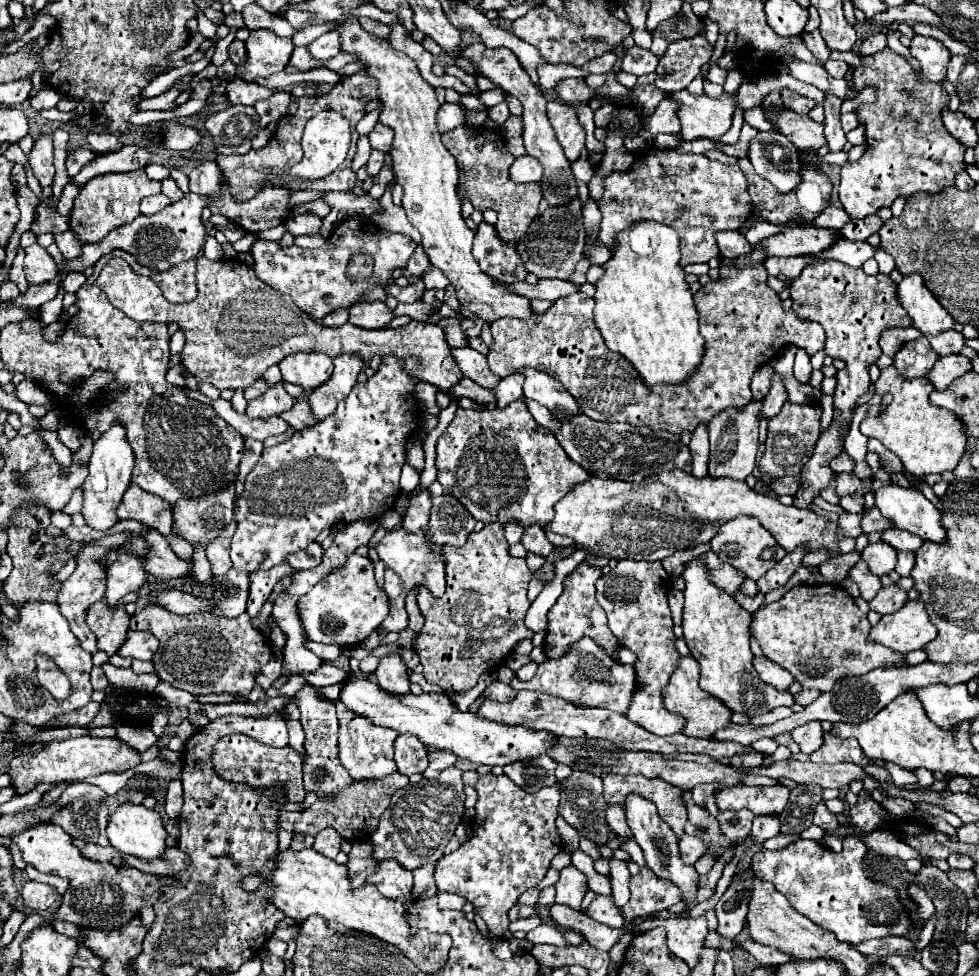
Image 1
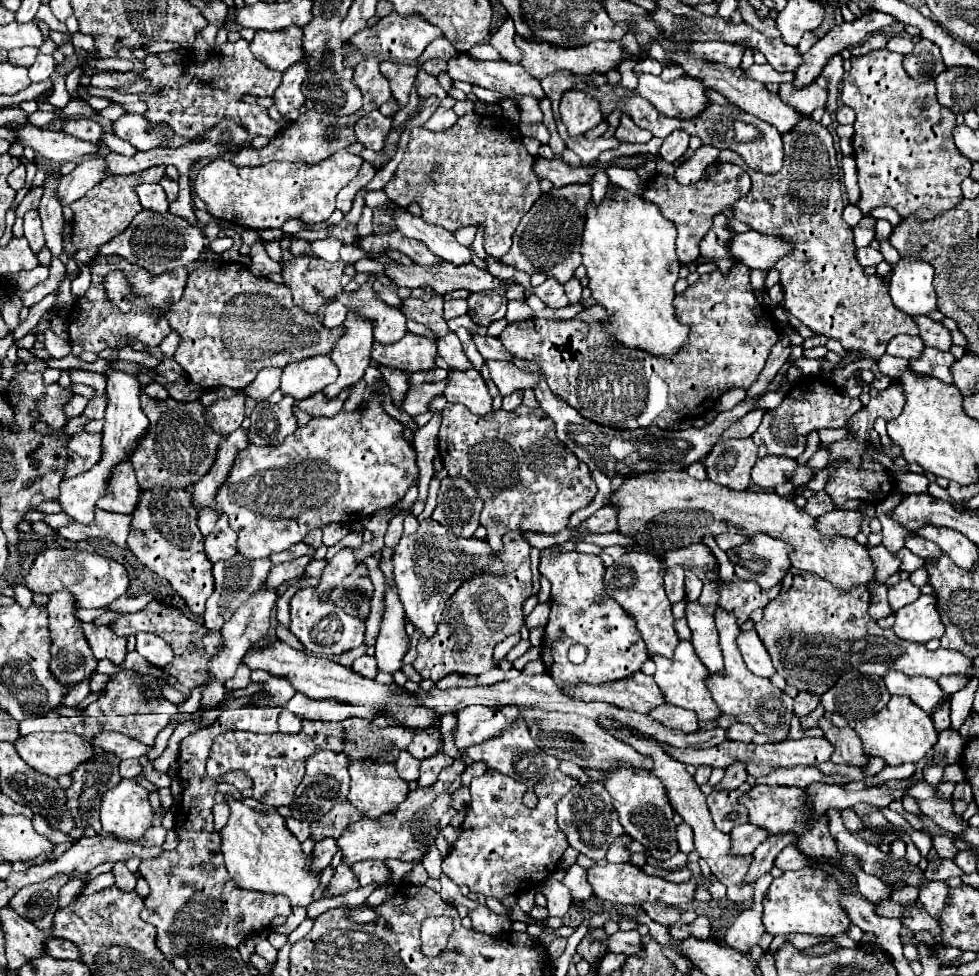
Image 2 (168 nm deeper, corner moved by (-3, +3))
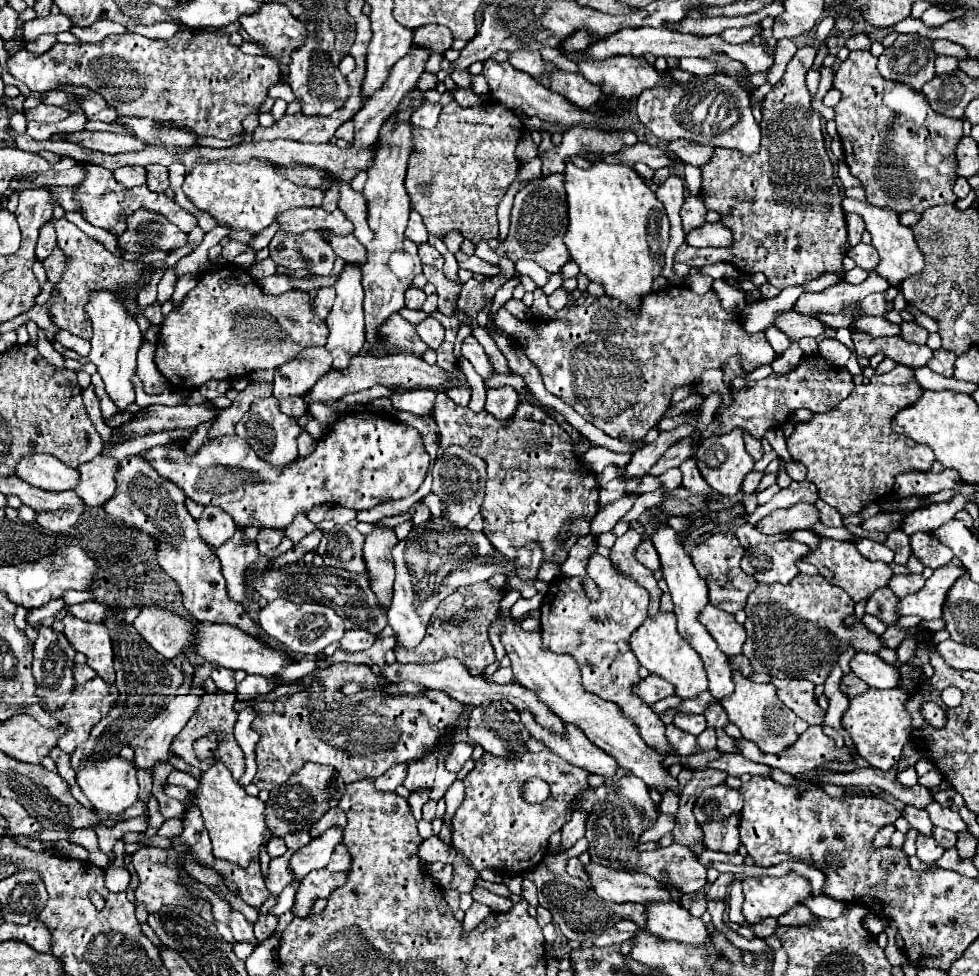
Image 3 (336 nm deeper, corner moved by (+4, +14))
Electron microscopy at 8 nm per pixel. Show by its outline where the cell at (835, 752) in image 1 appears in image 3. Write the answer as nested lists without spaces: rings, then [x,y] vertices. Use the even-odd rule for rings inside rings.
[[[773,678],[773,684],[777,686],[781,702],[785,702],[787,708],[791,708],[799,718],[813,726],[823,726],[825,710],[819,708],[817,698],[813,694],[813,684],[805,680],[777,680]]]

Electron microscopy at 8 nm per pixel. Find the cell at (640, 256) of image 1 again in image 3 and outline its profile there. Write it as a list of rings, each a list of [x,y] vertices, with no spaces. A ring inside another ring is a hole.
[[[599,162],[587,170],[569,164],[565,168],[565,190],[569,204],[569,228],[565,234],[565,246],[571,252],[571,260],[577,262],[581,274],[605,288],[605,296],[619,300],[627,306],[629,312],[637,314],[641,298],[653,290],[653,280],[665,266],[665,248],[669,242],[669,218],[665,214],[665,206],[633,168],[621,164]]]

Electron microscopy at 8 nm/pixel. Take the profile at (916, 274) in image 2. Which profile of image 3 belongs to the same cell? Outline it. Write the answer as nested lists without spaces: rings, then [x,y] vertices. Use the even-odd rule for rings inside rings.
[[[843,198],[843,210],[845,212],[855,212],[859,214],[865,222],[867,222],[867,230],[871,232],[871,238],[873,238],[873,246],[877,248],[879,252],[879,264],[875,266],[875,272],[885,278],[891,286],[899,286],[905,278],[913,276],[913,274],[919,274],[925,266],[925,256],[923,252],[919,250],[915,238],[913,238],[913,232],[911,228],[903,226],[899,222],[899,216],[893,212],[893,210],[887,210],[887,208],[877,208],[877,206],[871,206],[871,204],[865,204],[865,202],[859,202],[855,198]]]

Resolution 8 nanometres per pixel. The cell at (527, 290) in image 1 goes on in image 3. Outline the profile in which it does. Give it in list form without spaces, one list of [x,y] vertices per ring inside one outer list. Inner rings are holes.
[[[321,232],[321,236],[325,240],[329,240],[329,244],[333,246],[333,252],[337,256],[341,256],[345,262],[349,262],[349,264],[353,262],[359,266],[365,264],[365,246],[361,246],[353,234],[351,236],[335,236],[329,232]]]

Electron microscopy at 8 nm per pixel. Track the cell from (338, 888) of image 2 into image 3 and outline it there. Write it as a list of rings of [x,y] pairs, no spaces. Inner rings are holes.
[[[327,868],[309,872],[303,878],[303,882],[301,882],[299,890],[297,890],[297,896],[295,896],[295,906],[293,906],[295,916],[301,916],[301,918],[309,916],[309,908],[315,902],[315,898],[329,898],[329,894],[335,888],[343,886],[347,882],[347,878],[349,878],[347,872],[335,872],[333,874]]]

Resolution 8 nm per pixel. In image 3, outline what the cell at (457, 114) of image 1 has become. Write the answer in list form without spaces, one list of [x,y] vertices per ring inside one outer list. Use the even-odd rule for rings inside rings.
[[[425,102],[423,106],[419,106],[413,116],[411,116],[411,122],[415,126],[421,126],[421,128],[433,128],[437,124],[437,118],[441,114],[441,104],[433,104],[433,102]]]

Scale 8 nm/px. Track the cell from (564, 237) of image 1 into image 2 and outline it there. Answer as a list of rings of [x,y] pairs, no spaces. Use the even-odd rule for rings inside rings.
[[[564,185],[542,193],[536,205],[532,205],[532,209],[522,217],[520,225],[516,227],[510,251],[498,261],[502,265],[516,267],[518,271],[524,271],[528,275],[544,273],[546,277],[552,277],[562,285],[570,281],[574,271],[582,263],[580,241],[586,223],[588,199],[590,185]]]

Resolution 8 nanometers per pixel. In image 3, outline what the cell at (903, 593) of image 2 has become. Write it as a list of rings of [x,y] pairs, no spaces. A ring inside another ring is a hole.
[[[895,574],[889,580],[889,588],[893,590],[893,594],[897,598],[905,598],[907,594],[917,592],[923,584],[925,584],[925,580],[921,574]]]

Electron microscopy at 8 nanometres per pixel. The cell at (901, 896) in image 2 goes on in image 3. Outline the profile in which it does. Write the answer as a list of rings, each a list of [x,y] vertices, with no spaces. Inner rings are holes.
[[[919,836],[917,838],[917,858],[925,864],[935,864],[941,856],[943,856],[943,848],[939,846],[939,842],[935,838],[925,838]]]

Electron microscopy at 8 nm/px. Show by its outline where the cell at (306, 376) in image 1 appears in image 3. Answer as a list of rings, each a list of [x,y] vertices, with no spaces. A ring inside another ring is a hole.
[[[323,346],[305,348],[303,354],[275,370],[273,396],[277,400],[285,400],[289,396],[303,396],[307,390],[313,388],[313,382],[317,382],[321,374],[331,370],[331,362],[333,358]]]

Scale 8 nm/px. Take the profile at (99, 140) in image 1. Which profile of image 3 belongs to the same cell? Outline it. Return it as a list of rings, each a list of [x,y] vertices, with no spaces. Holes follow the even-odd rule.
[[[41,104],[33,110],[27,110],[25,116],[29,120],[37,120],[37,122],[61,122],[69,116],[71,112],[63,106],[51,106],[51,104]]]

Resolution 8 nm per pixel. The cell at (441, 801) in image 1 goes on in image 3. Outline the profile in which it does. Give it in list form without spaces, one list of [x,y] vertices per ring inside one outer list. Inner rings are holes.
[[[331,826],[321,836],[313,838],[307,846],[297,850],[291,858],[293,880],[305,878],[311,870],[325,868],[333,856],[335,846],[341,842],[343,842],[343,830],[339,826]]]

